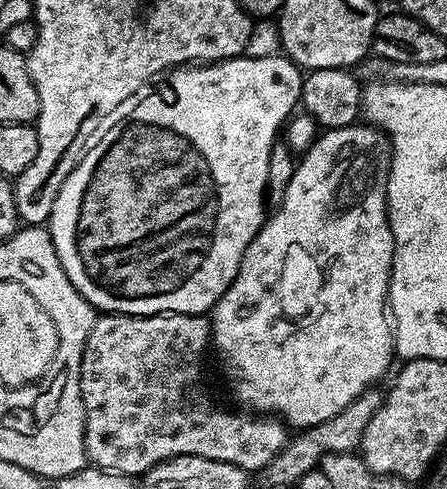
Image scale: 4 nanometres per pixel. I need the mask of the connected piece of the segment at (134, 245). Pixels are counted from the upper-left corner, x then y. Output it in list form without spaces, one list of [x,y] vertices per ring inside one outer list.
[[[242,54],[230,60],[218,60],[212,64],[196,63],[192,66],[174,68],[168,73],[167,79],[169,79],[169,84],[163,85],[158,92],[153,92],[150,96],[142,95],[128,109],[130,112],[118,124],[110,123],[90,143],[81,161],[75,166],[75,170],[71,170],[63,186],[59,186],[55,206],[47,221],[49,236],[53,239],[55,246],[55,254],[59,254],[59,262],[71,286],[75,286],[75,290],[79,290],[79,294],[87,298],[89,305],[101,314],[160,316],[167,312],[182,312],[188,316],[195,316],[208,313],[217,305],[221,295],[231,286],[247,246],[261,229],[263,217],[267,212],[265,183],[271,146],[274,140],[278,139],[283,125],[290,116],[294,115],[298,107],[303,72],[284,54],[267,58],[255,58]]]

